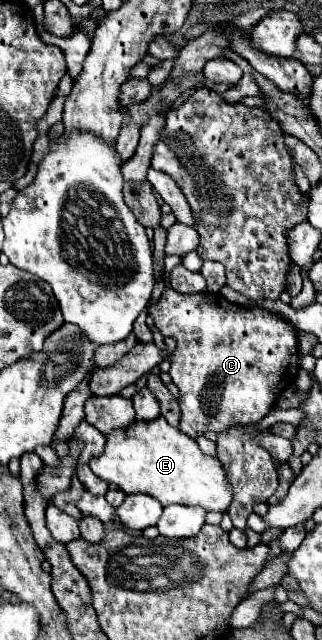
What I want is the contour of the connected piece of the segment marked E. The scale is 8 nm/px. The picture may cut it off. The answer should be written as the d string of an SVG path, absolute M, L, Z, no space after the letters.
M164 416L148 422L132 422L132 430L116 430L106 438L104 452L90 458L90 468L102 480L116 484L126 494L148 494L162 506L202 506L208 512L224 512L232 502L232 490L218 458L206 456L196 440L170 426Z

